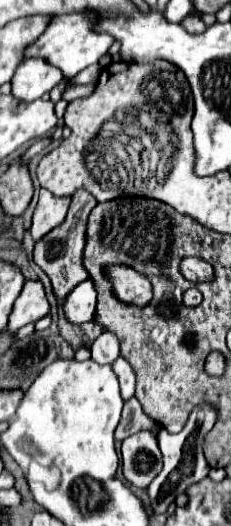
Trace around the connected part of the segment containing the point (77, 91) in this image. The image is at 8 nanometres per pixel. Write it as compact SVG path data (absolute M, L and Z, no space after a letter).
M89 83L89 85L73 85L69 87L65 93L63 93L63 99L65 101L73 101L73 99L79 99L79 97L87 97L91 95L95 89L95 83Z

